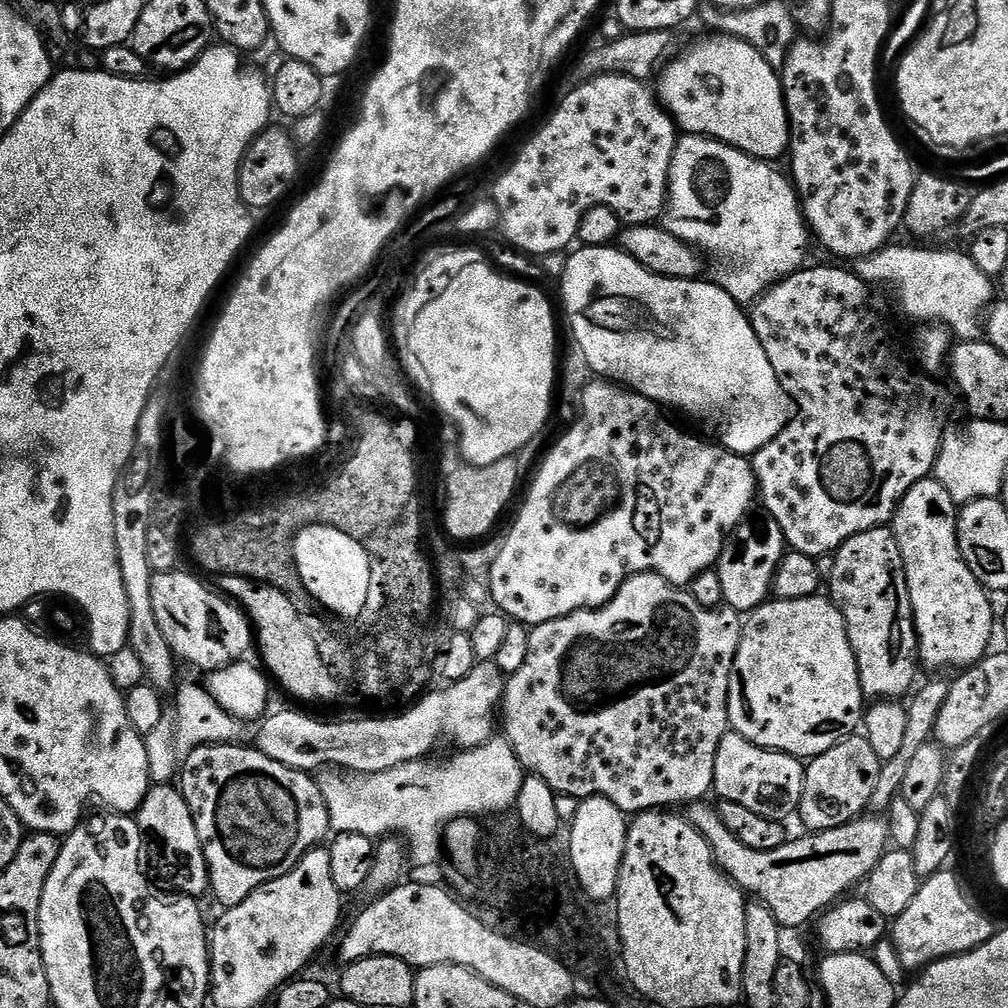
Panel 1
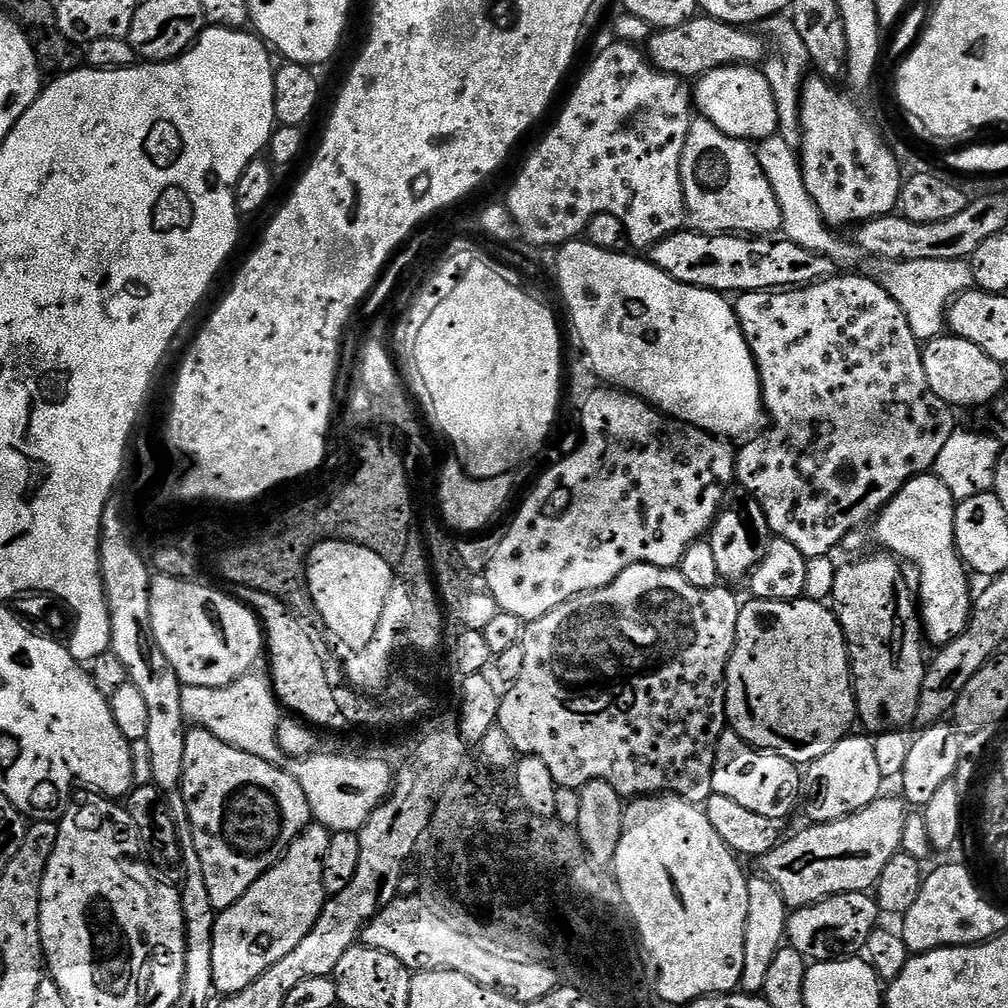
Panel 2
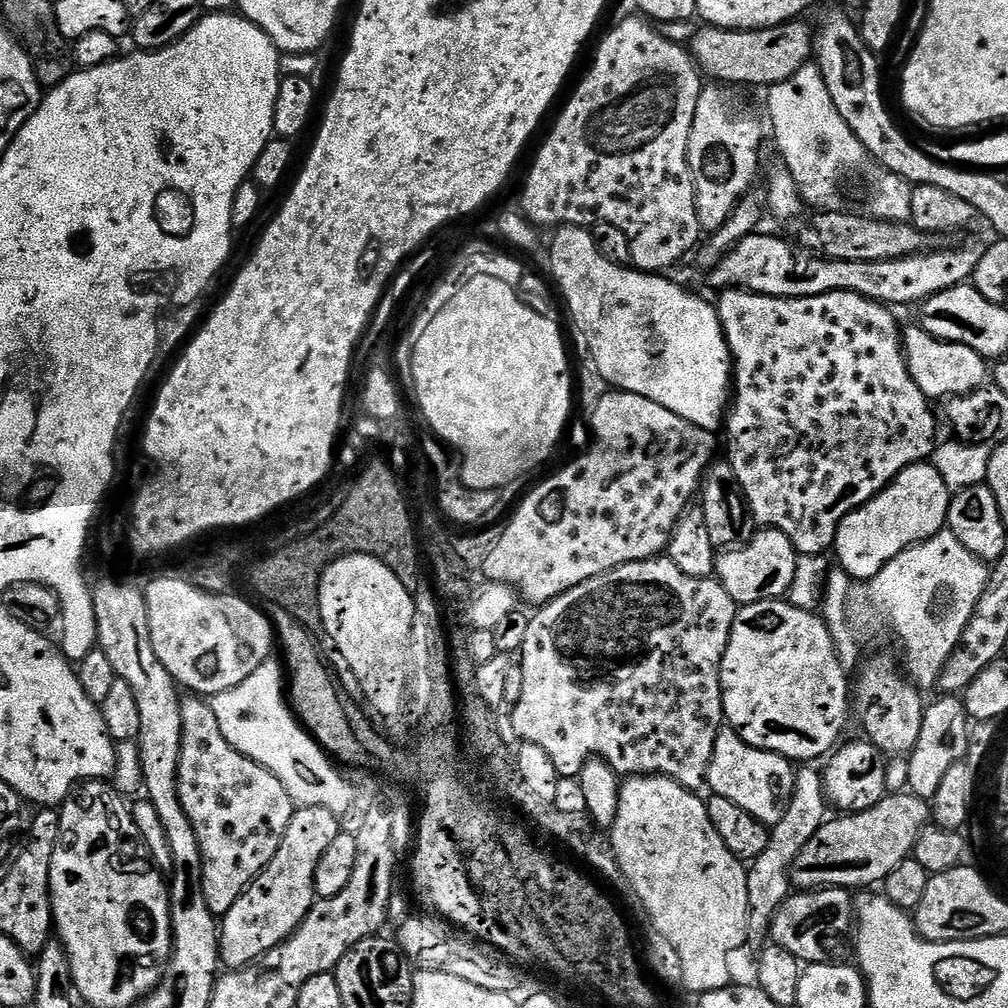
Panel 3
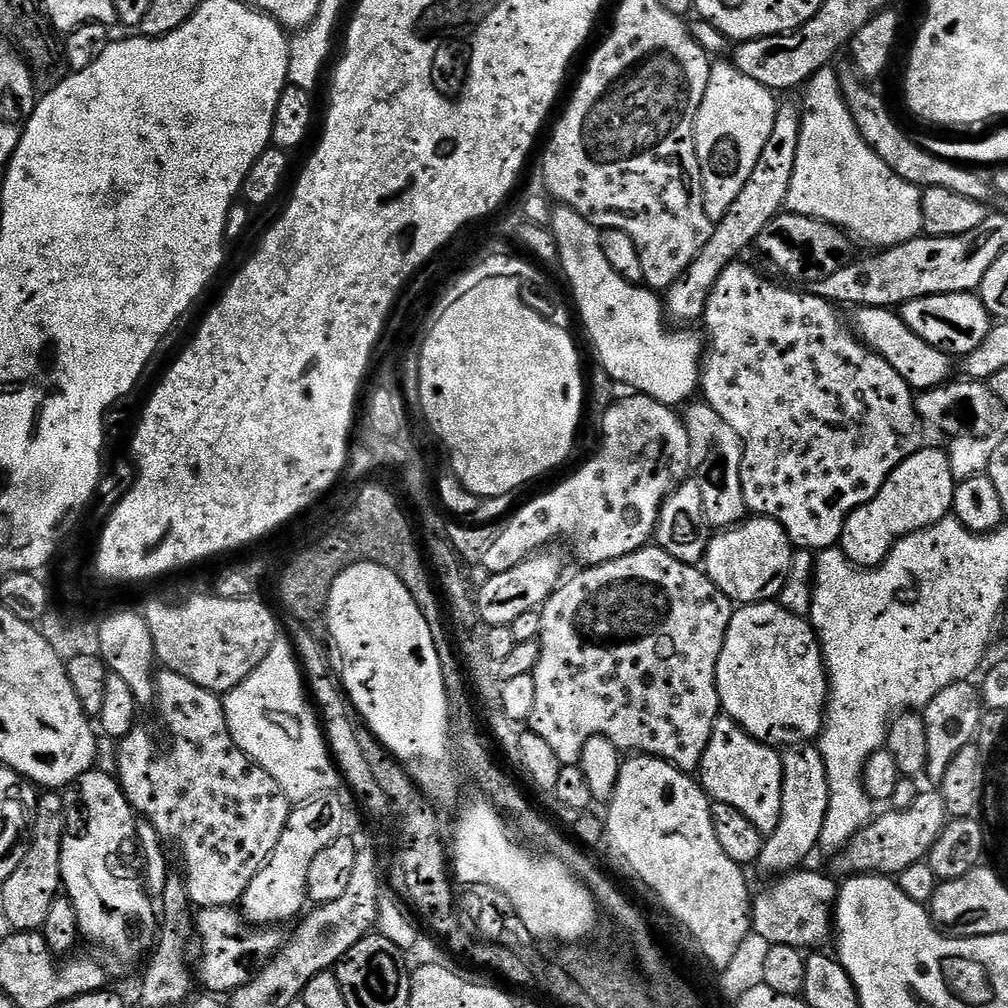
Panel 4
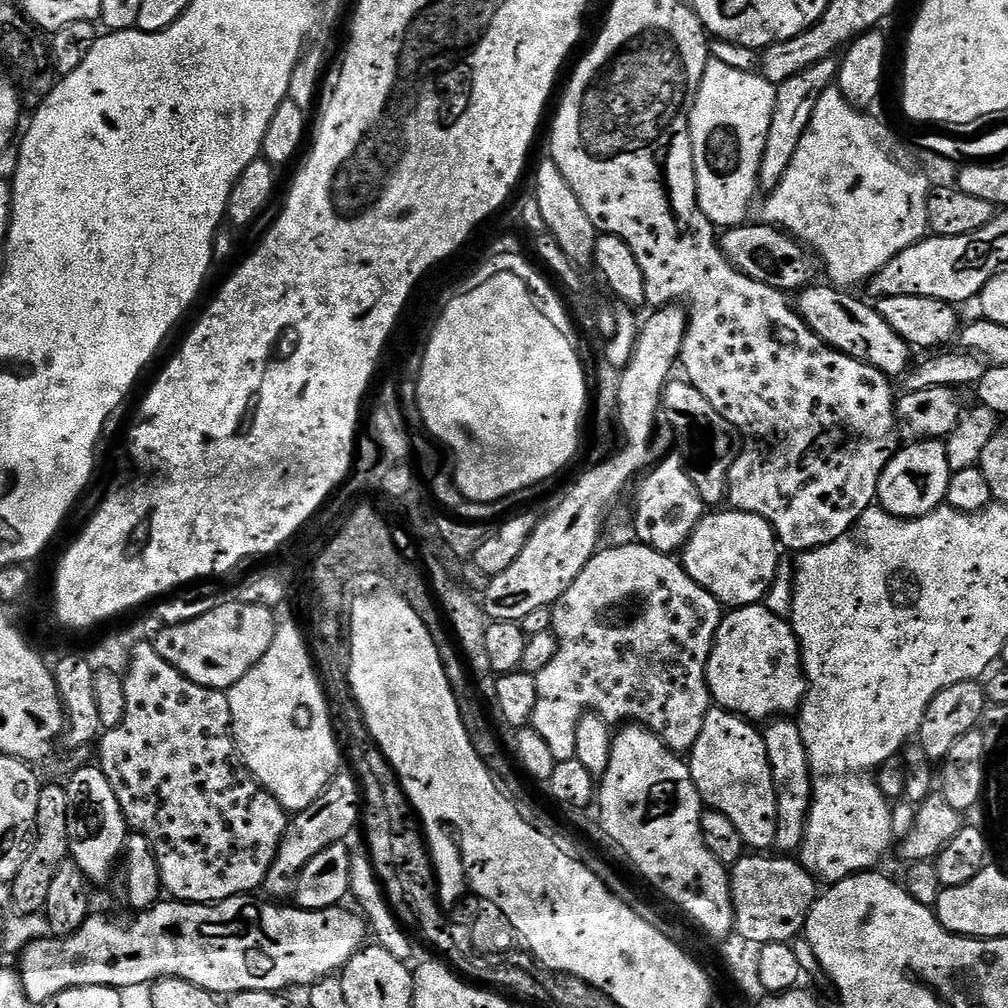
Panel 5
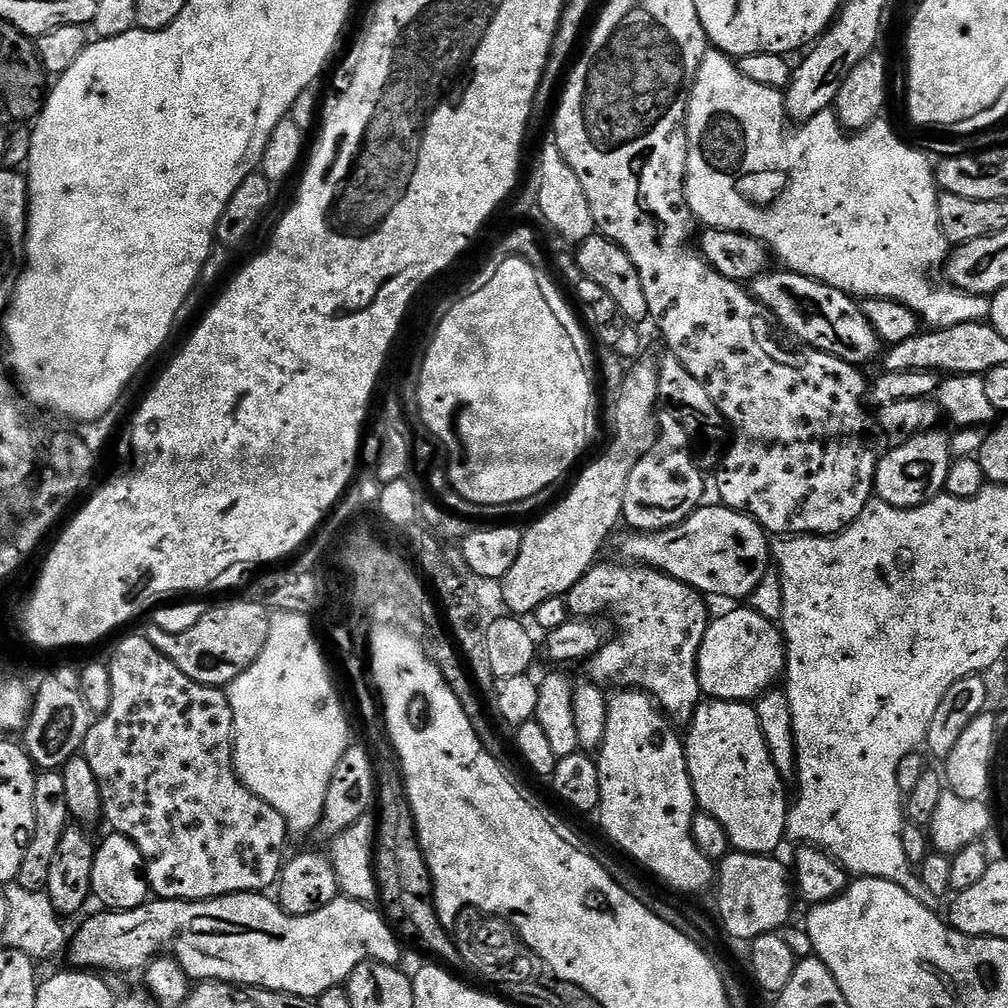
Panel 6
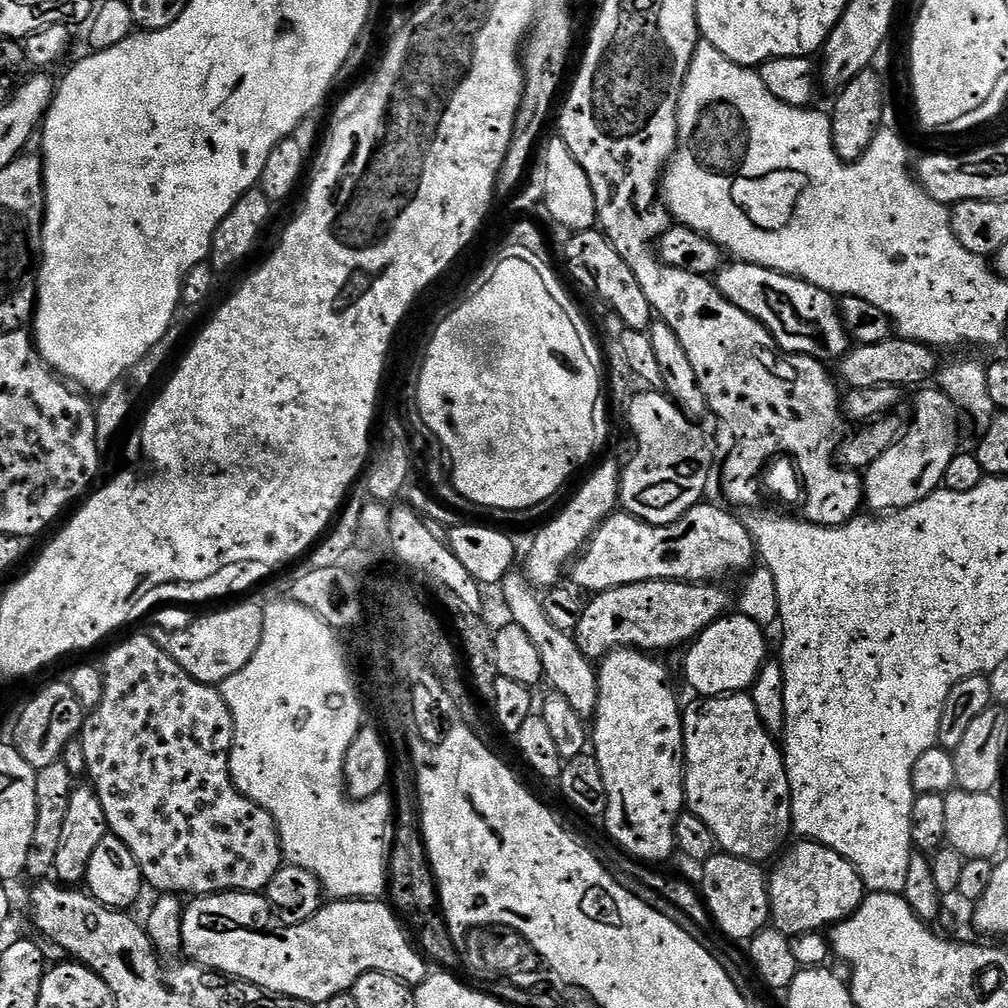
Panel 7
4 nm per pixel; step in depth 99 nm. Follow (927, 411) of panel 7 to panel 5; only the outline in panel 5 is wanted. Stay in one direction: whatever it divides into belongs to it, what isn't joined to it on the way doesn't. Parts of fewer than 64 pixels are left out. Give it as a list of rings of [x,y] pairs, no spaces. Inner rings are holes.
[[[941,441],[909,443],[901,447],[882,470],[876,491],[879,507],[891,516],[903,516],[905,520],[930,514],[947,501],[952,474],[947,462],[947,450]]]

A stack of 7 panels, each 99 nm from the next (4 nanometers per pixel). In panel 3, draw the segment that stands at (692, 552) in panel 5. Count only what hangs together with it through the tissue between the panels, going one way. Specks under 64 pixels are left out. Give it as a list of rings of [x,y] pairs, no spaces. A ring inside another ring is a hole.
[[[764,528],[757,531],[747,544],[721,551],[716,557],[714,576],[738,606],[778,600],[789,595],[797,557],[796,548],[786,534],[777,528]]]

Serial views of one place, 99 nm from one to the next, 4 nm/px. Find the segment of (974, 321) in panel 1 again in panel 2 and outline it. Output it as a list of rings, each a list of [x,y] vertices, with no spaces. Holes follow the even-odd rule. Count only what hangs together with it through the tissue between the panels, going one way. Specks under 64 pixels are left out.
[[[777,134],[759,141],[755,145],[754,151],[758,158],[758,164],[762,166],[763,173],[766,174],[771,189],[774,190],[774,196],[778,199],[783,220],[781,224],[783,237],[794,242],[795,245],[801,246],[804,250],[810,250],[811,253],[822,254],[823,257],[830,258],[839,269],[859,269],[856,267],[864,262],[861,248],[849,239],[846,241],[838,238],[839,235],[834,233],[825,223],[817,204],[810,198],[809,191],[806,190],[799,155],[795,147]],[[869,259],[865,275],[879,282],[884,290],[902,308],[916,340],[927,342],[943,335],[947,325],[947,309],[950,301],[963,292],[973,291],[976,279],[968,260],[913,261]]]

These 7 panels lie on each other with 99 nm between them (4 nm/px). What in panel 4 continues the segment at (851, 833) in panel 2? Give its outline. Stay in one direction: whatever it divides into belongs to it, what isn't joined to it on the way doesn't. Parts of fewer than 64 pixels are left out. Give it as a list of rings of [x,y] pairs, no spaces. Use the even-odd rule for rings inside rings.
[[[921,791],[920,796],[910,806],[901,812],[885,810],[877,815],[863,830],[844,845],[842,851],[835,857],[836,864],[844,874],[875,874],[877,876],[895,877],[896,873],[906,870],[906,866],[914,866],[914,862],[924,860],[928,851],[942,834],[950,817],[946,810],[946,802],[939,791]]]

